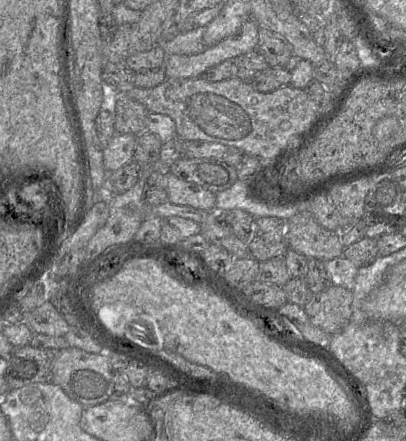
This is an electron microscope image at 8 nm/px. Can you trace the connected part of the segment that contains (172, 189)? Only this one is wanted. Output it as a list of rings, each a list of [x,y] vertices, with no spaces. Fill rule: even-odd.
[[[166,172],[168,201],[175,205],[187,205],[205,211],[214,211],[216,194],[193,182],[179,179]]]

